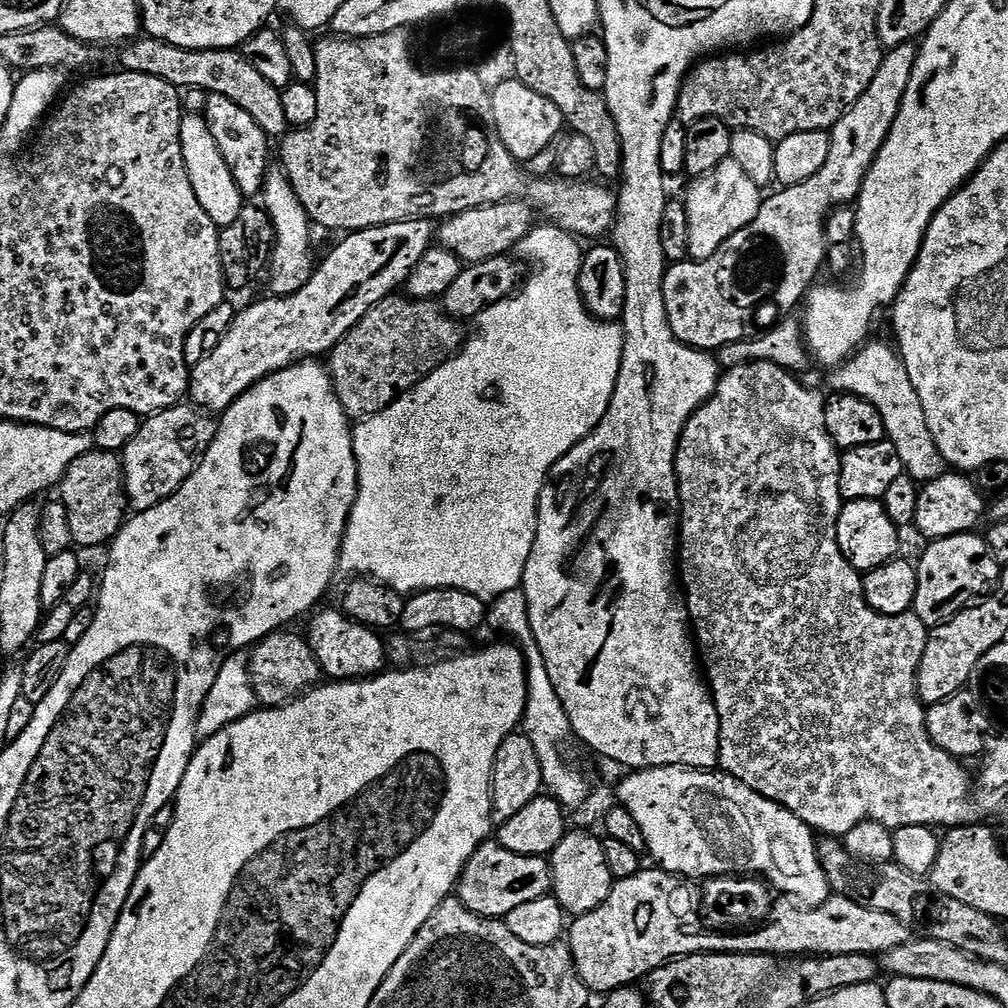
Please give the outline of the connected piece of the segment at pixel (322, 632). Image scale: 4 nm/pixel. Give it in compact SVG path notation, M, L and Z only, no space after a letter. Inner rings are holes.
M335 607L332 608L325 612L317 611L311 617L313 620L310 643L318 658L321 673L332 682L362 680L380 675L386 668L385 637L377 629L362 626Z

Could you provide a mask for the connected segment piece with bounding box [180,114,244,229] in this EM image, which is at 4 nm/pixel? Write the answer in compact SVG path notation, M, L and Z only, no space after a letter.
M198 114L196 116L185 115L181 122L180 140L184 164L186 164L192 188L196 192L196 198L198 198L200 206L206 210L209 218L219 229L224 229L239 216L244 207L244 197L220 154L206 120Z

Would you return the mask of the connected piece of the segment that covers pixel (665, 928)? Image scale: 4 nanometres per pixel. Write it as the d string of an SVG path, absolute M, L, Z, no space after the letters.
M659 866L651 867L634 874L634 878L615 881L606 902L602 902L598 910L575 917L567 929L566 943L572 950L576 973L589 993L607 994L635 985L668 961L679 960L682 956L706 952L741 952L777 958L863 952L883 954L910 939L909 925L898 922L898 918L866 910L858 906L858 902L850 902L835 894L815 906L792 903L784 904L780 909L777 907L774 915L764 920L762 926L741 931L741 936L702 930L698 896L696 892L692 893L693 885Z

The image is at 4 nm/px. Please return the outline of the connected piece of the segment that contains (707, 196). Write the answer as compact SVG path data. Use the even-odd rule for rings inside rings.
M731 158L710 173L697 177L684 203L689 226L688 253L693 261L710 258L735 232L752 223L763 201L761 187L747 176Z

